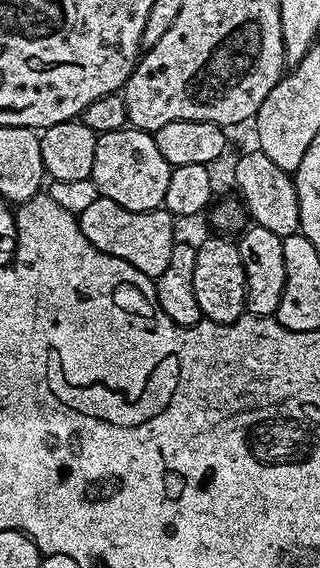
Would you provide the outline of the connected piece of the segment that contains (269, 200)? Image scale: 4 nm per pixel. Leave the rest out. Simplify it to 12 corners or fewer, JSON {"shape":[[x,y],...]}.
{"shape":[[251,149],[234,167],[237,194],[257,226],[299,234],[291,172]]}

